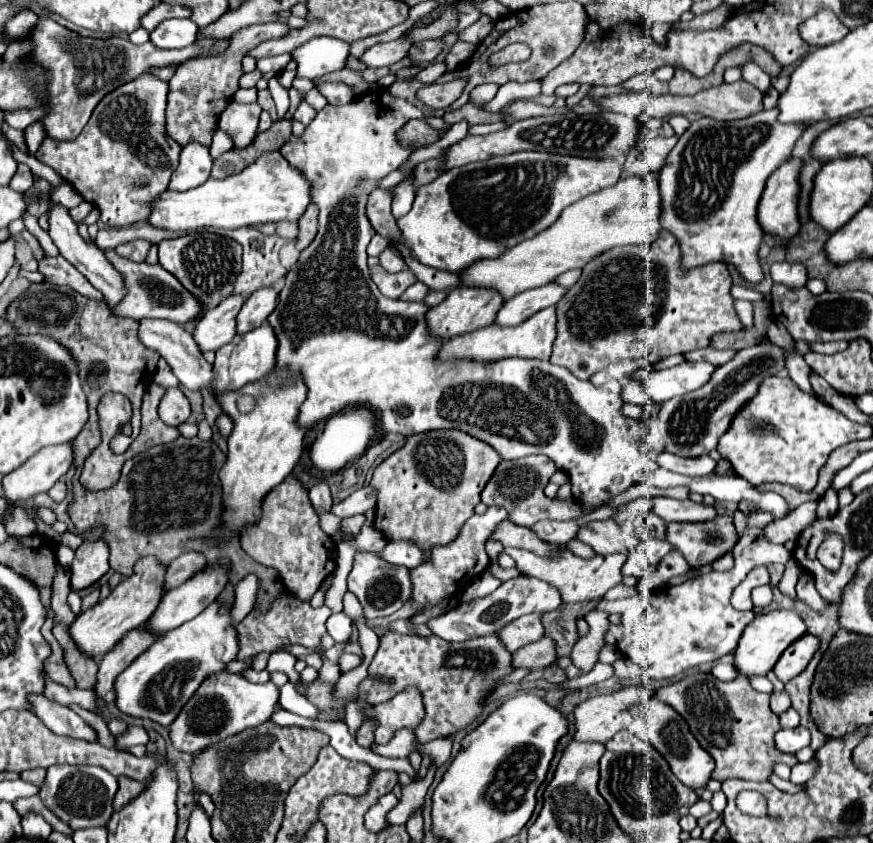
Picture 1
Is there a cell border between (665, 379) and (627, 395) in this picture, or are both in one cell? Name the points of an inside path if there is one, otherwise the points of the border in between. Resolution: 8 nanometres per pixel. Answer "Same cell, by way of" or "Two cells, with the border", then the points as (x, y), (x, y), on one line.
Two cells, with the border (629, 379), (633, 381), (638, 381), (641, 385), (643, 385), (643, 389), (646, 389), (648, 391), (648, 394), (650, 395), (650, 404)

